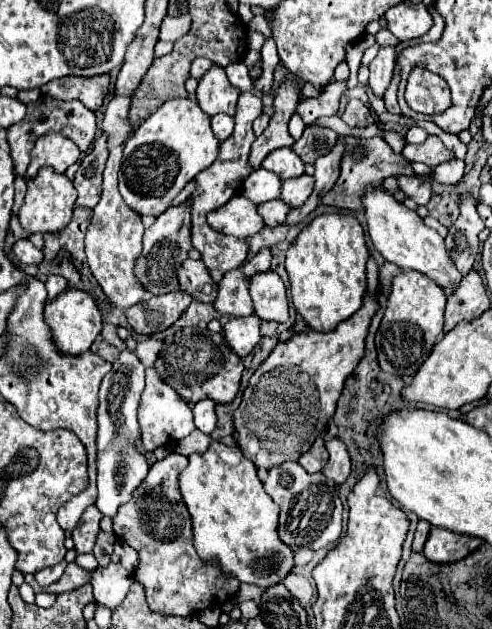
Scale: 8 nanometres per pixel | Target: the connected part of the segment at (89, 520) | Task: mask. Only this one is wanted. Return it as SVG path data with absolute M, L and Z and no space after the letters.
M89 506L89 510L85 510L85 516L81 516L81 522L73 532L73 542L75 542L77 554L93 552L97 534L101 532L101 528L99 528L101 518L103 518L103 514L97 506Z

